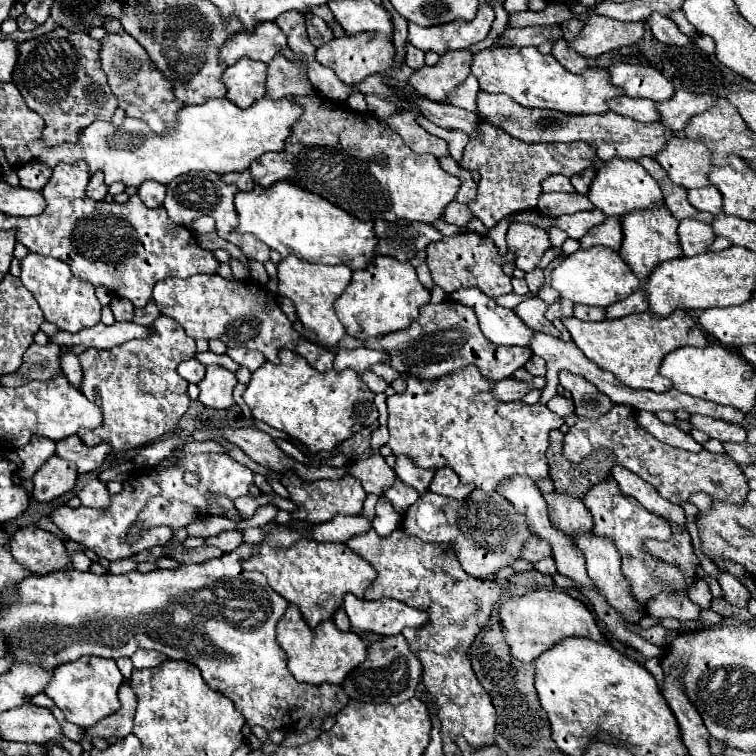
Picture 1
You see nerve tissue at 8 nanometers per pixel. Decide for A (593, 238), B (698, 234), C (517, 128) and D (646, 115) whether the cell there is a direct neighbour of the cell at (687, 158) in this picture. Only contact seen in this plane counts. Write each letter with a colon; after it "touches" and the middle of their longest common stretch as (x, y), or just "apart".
A: apart
B: apart
C: touches (664, 146)
D: apart

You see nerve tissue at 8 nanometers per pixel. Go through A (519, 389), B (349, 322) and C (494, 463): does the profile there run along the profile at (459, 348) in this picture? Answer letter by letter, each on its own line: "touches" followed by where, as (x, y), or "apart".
A: touches (503, 379)
B: touches (401, 329)
C: touches (452, 373)

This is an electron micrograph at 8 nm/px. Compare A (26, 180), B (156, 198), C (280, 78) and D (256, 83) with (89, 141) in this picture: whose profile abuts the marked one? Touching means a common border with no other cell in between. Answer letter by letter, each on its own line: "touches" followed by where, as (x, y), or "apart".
A: touches (43, 162)
B: touches (152, 180)
C: touches (274, 98)
D: touches (240, 106)

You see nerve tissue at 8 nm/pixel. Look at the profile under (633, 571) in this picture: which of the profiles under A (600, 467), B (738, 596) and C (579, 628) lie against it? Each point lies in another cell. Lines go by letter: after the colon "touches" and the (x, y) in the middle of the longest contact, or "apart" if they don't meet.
A: touches (595, 485)
B: apart
C: apart

